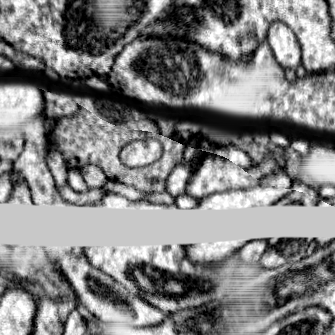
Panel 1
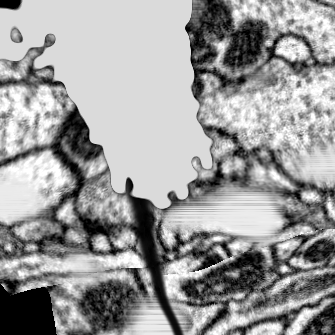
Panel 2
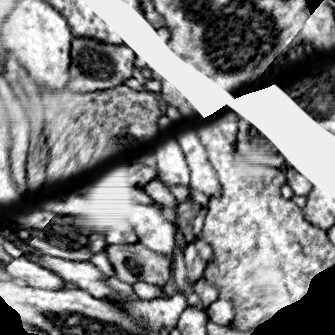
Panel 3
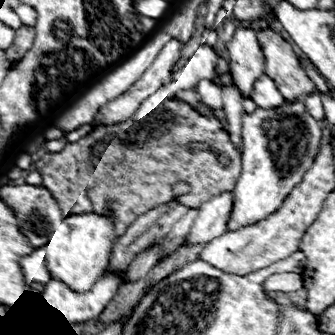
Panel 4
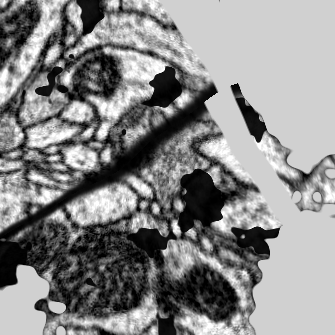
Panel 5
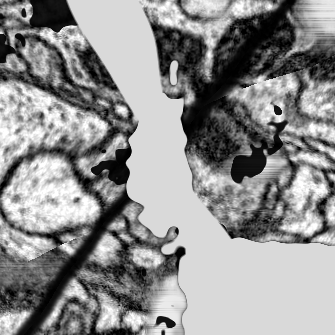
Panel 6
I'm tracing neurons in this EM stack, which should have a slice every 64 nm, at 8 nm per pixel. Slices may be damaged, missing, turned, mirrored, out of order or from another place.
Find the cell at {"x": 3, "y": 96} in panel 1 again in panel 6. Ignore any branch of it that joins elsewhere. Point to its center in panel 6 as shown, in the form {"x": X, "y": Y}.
{"x": 39, "y": 201}

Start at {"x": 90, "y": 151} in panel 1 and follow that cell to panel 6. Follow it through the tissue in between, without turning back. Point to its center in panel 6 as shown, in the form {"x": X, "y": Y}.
{"x": 203, "y": 172}

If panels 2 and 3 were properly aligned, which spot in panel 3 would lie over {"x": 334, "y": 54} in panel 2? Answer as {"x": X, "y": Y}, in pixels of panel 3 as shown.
{"x": 313, "y": 219}

